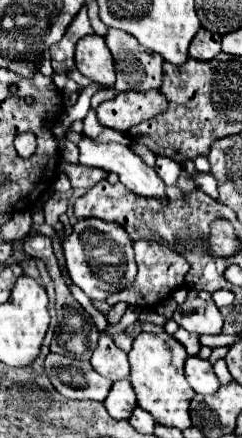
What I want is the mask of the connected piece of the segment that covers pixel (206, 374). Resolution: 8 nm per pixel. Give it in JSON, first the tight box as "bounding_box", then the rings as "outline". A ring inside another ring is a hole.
{"bounding_box":[185,355,221,395],"outline":[[[197,355],[195,357],[187,357],[185,377],[187,377],[187,381],[189,381],[189,385],[191,385],[191,389],[195,393],[211,395],[211,393],[215,393],[221,387],[217,375],[213,373],[211,363],[205,361],[205,359],[199,359]]]}

